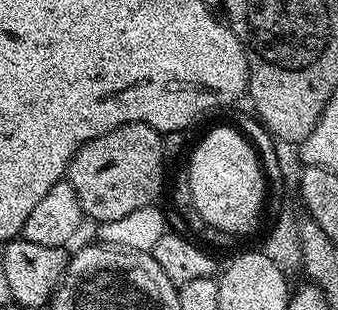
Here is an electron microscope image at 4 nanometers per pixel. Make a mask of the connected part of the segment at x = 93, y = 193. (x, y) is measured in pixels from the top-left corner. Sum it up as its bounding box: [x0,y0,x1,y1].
[65,123,164,224]

